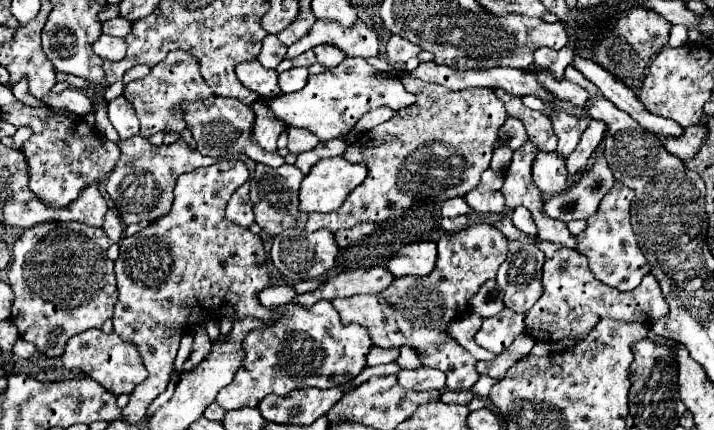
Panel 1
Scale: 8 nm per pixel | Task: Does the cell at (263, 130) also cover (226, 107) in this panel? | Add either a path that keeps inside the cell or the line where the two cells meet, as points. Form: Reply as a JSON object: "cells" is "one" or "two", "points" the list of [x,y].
{"cells":"two","points":[[251,106],[255,114],[253,141],[256,144],[258,144],[258,146],[261,146],[264,150],[267,150],[268,152],[276,151]]}

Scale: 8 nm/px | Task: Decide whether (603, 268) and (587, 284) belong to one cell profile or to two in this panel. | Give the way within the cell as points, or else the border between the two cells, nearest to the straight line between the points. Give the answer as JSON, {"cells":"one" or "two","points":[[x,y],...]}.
{"cells":"two","points":[[581,252],[586,256],[587,263],[589,263],[590,270],[594,273],[594,276],[600,282],[607,284],[607,287],[617,288],[620,291]]}

